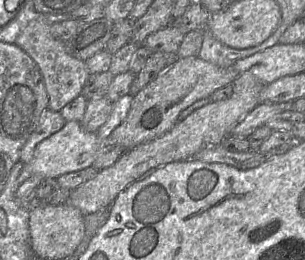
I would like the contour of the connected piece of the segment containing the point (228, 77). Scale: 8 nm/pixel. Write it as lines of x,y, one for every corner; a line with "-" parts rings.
199,56
179,58
133,97
126,119
103,144
118,145
127,151
161,137
174,127
183,110
200,99
210,97
216,90
233,84
238,75
233,67
223,68

